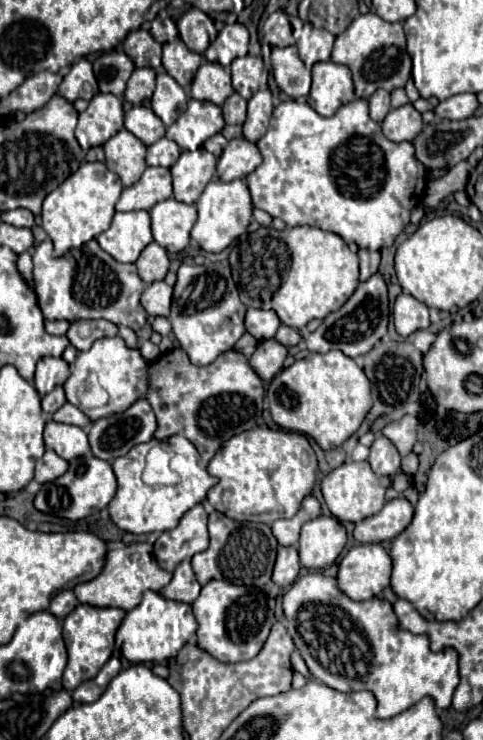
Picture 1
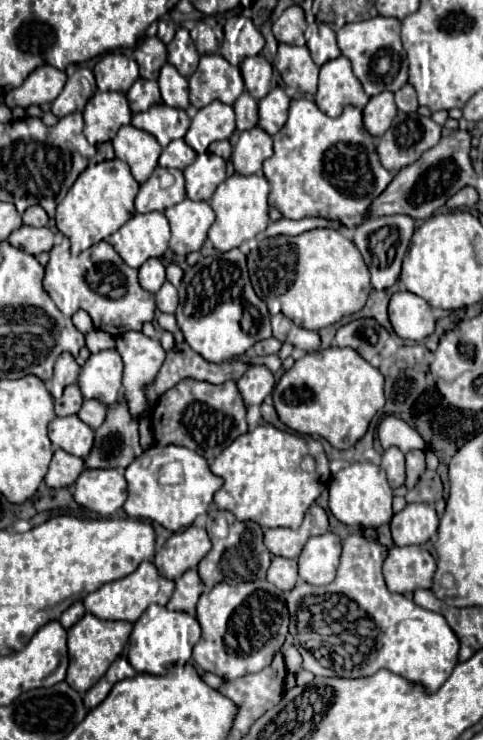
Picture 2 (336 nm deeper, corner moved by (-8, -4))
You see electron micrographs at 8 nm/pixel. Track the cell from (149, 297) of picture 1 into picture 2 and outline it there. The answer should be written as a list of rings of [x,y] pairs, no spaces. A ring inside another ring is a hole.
[[[167,281],[163,287],[157,291],[157,309],[163,313],[175,313],[177,309],[177,289]]]

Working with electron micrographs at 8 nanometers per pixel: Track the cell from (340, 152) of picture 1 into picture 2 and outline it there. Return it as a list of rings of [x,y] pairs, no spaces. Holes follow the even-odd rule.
[[[293,99],[287,123],[273,137],[273,149],[273,157],[263,163],[263,175],[271,183],[269,207],[295,221],[305,217],[337,219],[353,231],[369,219],[371,203],[395,177],[381,165],[375,137],[363,127],[363,115],[357,107],[347,107],[333,119],[319,111],[313,101]]]

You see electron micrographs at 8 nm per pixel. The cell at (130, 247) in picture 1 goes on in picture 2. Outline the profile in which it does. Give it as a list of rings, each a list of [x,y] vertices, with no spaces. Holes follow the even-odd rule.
[[[135,213],[107,239],[129,267],[141,267],[151,257],[161,257],[169,243],[169,223],[163,213]]]

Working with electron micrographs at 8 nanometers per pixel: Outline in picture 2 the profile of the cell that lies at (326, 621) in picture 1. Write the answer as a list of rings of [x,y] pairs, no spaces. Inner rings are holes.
[[[353,533],[343,541],[341,565],[337,569],[335,581],[323,587],[299,581],[295,589],[287,593],[287,609],[293,623],[291,635],[299,639],[299,653],[303,657],[301,669],[311,671],[317,677],[349,677],[349,679],[369,677],[375,675],[379,669],[389,669],[405,677],[407,681],[421,685],[427,693],[435,693],[457,665],[459,639],[451,631],[443,615],[415,605],[405,595],[395,595],[387,591],[381,575],[383,555],[387,555],[387,547],[367,541],[361,535]]]

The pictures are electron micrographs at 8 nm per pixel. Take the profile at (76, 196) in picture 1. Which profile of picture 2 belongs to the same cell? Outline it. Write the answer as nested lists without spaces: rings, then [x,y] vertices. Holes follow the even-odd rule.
[[[111,159],[89,165],[83,175],[73,183],[71,191],[67,191],[65,199],[57,205],[57,229],[71,241],[71,253],[79,255],[93,243],[99,243],[113,235],[119,227],[123,227],[135,213],[133,199],[139,191],[139,183],[133,179],[129,165]]]

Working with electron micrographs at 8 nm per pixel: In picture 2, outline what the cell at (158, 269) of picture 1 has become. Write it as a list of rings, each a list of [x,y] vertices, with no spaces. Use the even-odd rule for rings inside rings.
[[[153,257],[149,261],[145,261],[139,269],[139,283],[143,289],[157,293],[159,287],[165,283],[165,267],[161,263],[161,259]]]

